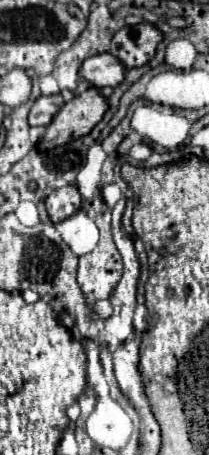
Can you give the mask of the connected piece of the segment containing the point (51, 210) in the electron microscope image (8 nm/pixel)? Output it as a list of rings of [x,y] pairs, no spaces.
[[[64,185],[60,189],[54,189],[48,197],[46,197],[46,211],[52,219],[52,223],[60,223],[64,219],[68,219],[70,215],[74,215],[82,205],[82,197],[78,187],[74,185]]]

